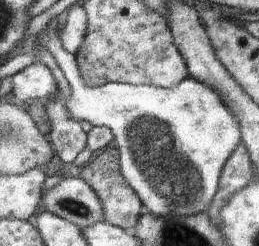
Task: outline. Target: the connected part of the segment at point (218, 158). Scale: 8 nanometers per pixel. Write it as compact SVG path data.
M59 21L55 26L50 24L48 30L40 36L40 48L52 54L68 80L70 96L65 99L68 114L80 123L90 122L93 127L102 126L113 132L113 145L120 155L120 172L126 184L140 197L143 210L154 214L156 218L167 217L168 213L194 216L206 212L218 190L221 170L227 158L242 142L240 122L236 114L224 104L224 98L220 98L220 94L212 86L206 86L204 82L198 82L190 76L172 88L111 82L102 86L90 86L80 74L75 54L70 54L62 46L59 31Z

